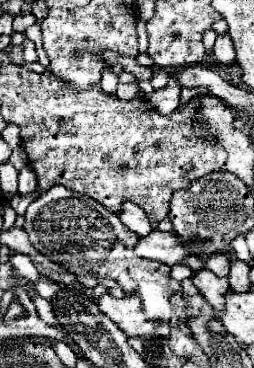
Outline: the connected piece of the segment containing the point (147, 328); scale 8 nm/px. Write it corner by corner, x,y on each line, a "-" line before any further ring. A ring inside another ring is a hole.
104,294
96,302
100,306
100,312
116,322
126,336
170,336
170,326
166,322
148,320
144,316
142,302
136,294
128,298
114,298
112,294

